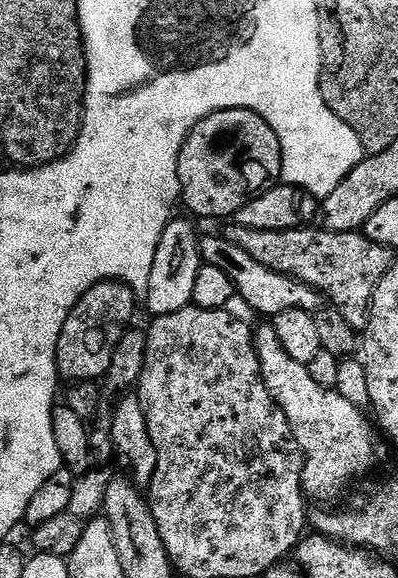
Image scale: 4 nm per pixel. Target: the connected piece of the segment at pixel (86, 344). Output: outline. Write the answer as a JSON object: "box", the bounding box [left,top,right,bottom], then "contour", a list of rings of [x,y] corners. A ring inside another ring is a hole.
{"box":[57,282,135,384],"contour":[[[97,282],[67,316],[63,332],[57,341],[57,372],[69,384],[91,382],[104,379],[111,368],[115,348],[127,330],[133,318],[133,298],[135,292],[124,282]]]}

